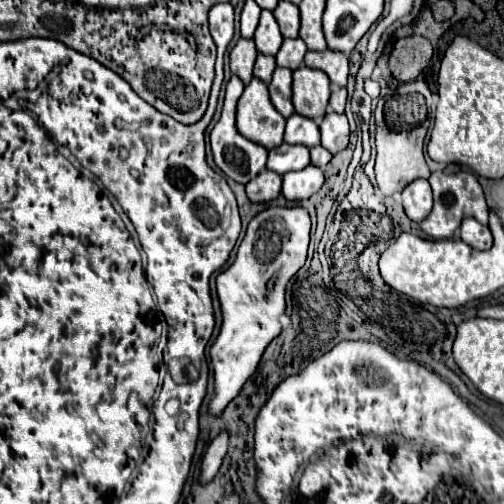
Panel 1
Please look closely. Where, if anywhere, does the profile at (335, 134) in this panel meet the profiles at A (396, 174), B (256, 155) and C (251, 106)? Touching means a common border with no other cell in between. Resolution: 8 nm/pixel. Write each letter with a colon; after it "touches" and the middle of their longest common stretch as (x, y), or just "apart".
A: apart
B: apart
C: apart

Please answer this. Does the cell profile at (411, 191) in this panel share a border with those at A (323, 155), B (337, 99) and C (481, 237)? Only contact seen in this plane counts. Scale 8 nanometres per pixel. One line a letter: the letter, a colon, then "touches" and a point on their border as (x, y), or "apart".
A: apart
B: apart
C: apart

